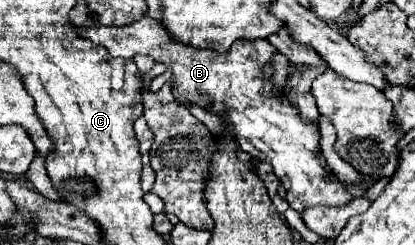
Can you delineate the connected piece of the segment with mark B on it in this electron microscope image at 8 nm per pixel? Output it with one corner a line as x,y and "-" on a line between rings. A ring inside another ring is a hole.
143,16
141,20
123,26
123,28
91,28
89,38
95,44
103,44
111,56
121,56
121,58
133,58
135,54
147,54
155,62
165,64
169,70
173,70
173,94
181,104
199,104
201,108
211,108
215,114
225,114
229,122
235,126
235,140
239,142
241,150
247,152
251,158
269,162
273,166
273,172
279,176
281,184
287,190
287,202
293,210
299,214
303,208
313,208
313,206
345,206
353,200
351,192
347,192
347,186
343,182
337,182
337,176
323,164
317,156
321,154
321,132
317,124
311,124
309,120
303,120
297,112
297,108
287,100
285,92
289,90
287,86
281,90
281,96
277,98
273,94
273,84
271,84
271,74
263,72
265,64
273,62
273,54
277,52
273,44
267,40
255,40
255,42
235,42
229,52
221,54
217,50
209,48
191,48
189,44
179,44
179,40
171,40
167,36
167,30
159,24
159,20
153,20
149,16

